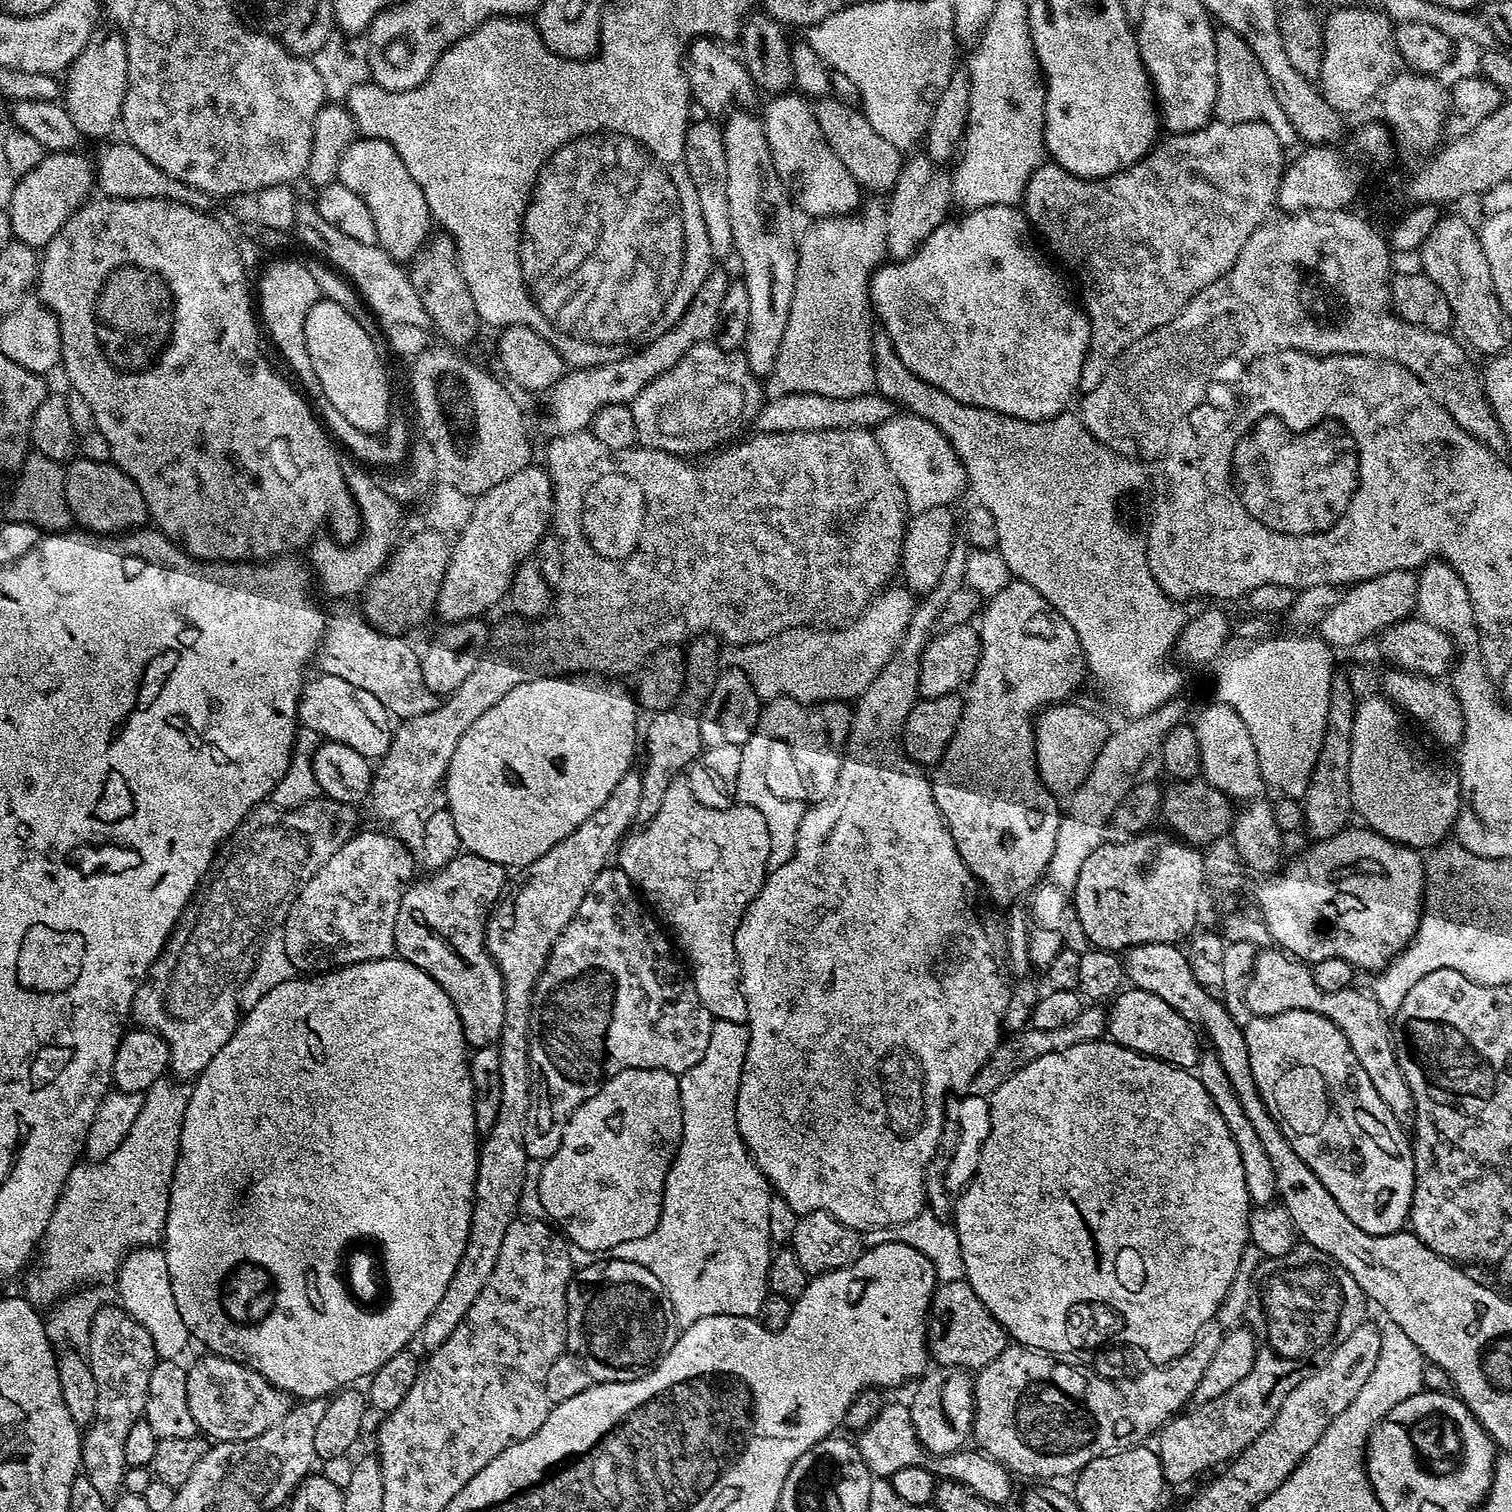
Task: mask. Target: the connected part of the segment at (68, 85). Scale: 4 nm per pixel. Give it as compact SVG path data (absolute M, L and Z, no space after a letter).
M97 26L92 31L86 46L82 46L82 54L74 58L74 62L66 69L66 77L62 84L62 105L69 112L70 121L80 132L81 137L92 140L100 140L103 136L108 136L112 131L117 131L120 124L120 111L124 95L128 89L128 63L126 62L126 36L123 31L115 27Z

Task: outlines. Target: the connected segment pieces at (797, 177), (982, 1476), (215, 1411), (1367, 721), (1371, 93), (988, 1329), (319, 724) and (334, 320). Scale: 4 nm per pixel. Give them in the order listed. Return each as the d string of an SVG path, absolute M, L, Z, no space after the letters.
M800 94L773 95L768 102L764 112L762 111L766 142L770 146L770 154L774 158L774 170L778 170L778 178L782 178L784 188L791 196L793 205L799 211L801 208L806 215L812 216L808 218L853 215L861 207L862 189L850 174L850 170L846 170L846 166L842 166L842 158L838 158L838 154L834 154L834 150L830 150L830 146L826 142L826 134L822 134L822 126L818 126L816 121L813 105Z
M885 1403L880 1413L858 1432L854 1443L873 1477L890 1478L894 1474L898 1474L898 1470L906 1470L906 1466L926 1465L937 1477L965 1484L971 1492L978 1494L991 1504L1007 1505L1008 1499L1012 1496L1013 1473L979 1450L971 1450L972 1452L961 1450L949 1456L930 1459L928 1453L918 1442L907 1403Z
M204 1354L201 1360L187 1365L186 1402L190 1404L190 1414L194 1414L197 1429L205 1437L216 1442L223 1442L225 1440L258 1438L258 1434L266 1434L266 1430L270 1430L270 1426L274 1426L278 1422L282 1422L282 1418L286 1418L294 1400L287 1392L276 1388L265 1376L258 1374L252 1368L247 1368L239 1360L232 1360L229 1356Z
M1368 696L1359 701L1354 714L1354 738L1350 746L1350 790L1352 806L1357 817L1380 836L1390 838L1399 844L1407 844L1417 850L1428 850L1441 843L1444 836L1456 827L1460 813L1460 777L1444 764L1435 764L1427 760L1410 741L1404 740L1400 729L1402 713L1391 699L1380 696Z
M1337 8L1327 13L1324 25L1324 58L1318 87L1330 107L1341 114L1360 112L1381 95L1398 63L1397 29L1377 8Z
M967 1280L937 1283L928 1322L928 1350L939 1367L979 1370L994 1362L994 1358L1009 1347L1008 1331L996 1321L990 1310L986 1310L986 1306L982 1306L982 1298L974 1294Z
M323 674L317 675L317 677L317 680L309 679L304 685L304 691L300 694L299 723L305 729L316 731L325 741L333 740L342 746L350 746L370 762L379 761L380 757L386 754L386 750L390 750L394 731L390 713L384 709L382 702L378 702L378 698L374 698L374 694L370 694L366 690L358 690L358 686L350 686L350 682L345 682L343 678Z
M323 298L317 299L317 304L314 303L308 309L308 317L306 318L306 322L304 323L304 329L306 330L306 350L310 350L310 362L314 362L314 374L318 374L318 382L322 382L322 390L326 394L326 398L330 398L331 404L335 406L337 410L342 413L342 418L346 418L346 422L350 422L350 426L358 426L358 430L362 430L363 432L370 432L373 434L380 434L385 431L389 427L388 424L388 415L392 412L392 388L388 385L388 372L384 369L384 360L380 355L382 355L381 349L378 349L374 346L374 342L370 342L370 334L366 334L366 330L362 330L362 326L358 326L358 322L354 322L354 318L350 318L350 314L346 314L346 310L342 310L342 306L338 306L333 302L333 300L326 300Z

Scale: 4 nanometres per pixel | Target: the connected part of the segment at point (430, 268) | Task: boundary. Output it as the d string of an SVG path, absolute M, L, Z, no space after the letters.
M447 234L433 235L418 259L411 265L410 275L414 290L418 290L418 298L422 298L422 306L426 306L426 314L432 319L431 327L441 336L445 345L456 350L464 350L467 344L476 340L482 329L482 321L474 306L474 298L470 294L470 286L466 286L466 278L462 278L460 263L456 257L456 244Z

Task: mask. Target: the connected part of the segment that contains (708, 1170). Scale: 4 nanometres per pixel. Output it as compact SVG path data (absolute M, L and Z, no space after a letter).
M725 1020L713 1023L702 1062L690 1066L690 1070L680 1076L682 1138L666 1174L658 1226L650 1230L646 1238L622 1242L622 1246L614 1246L610 1253L613 1260L638 1262L638 1266L646 1266L646 1270L650 1270L658 1282L662 1282L662 1290L666 1290L670 1298L672 1312L681 1329L698 1322L698 1318L718 1314L759 1317L762 1302L769 1294L768 1267L774 1251L770 1238L773 1193L768 1179L752 1160L736 1125L736 1099L747 1049L747 1024Z

